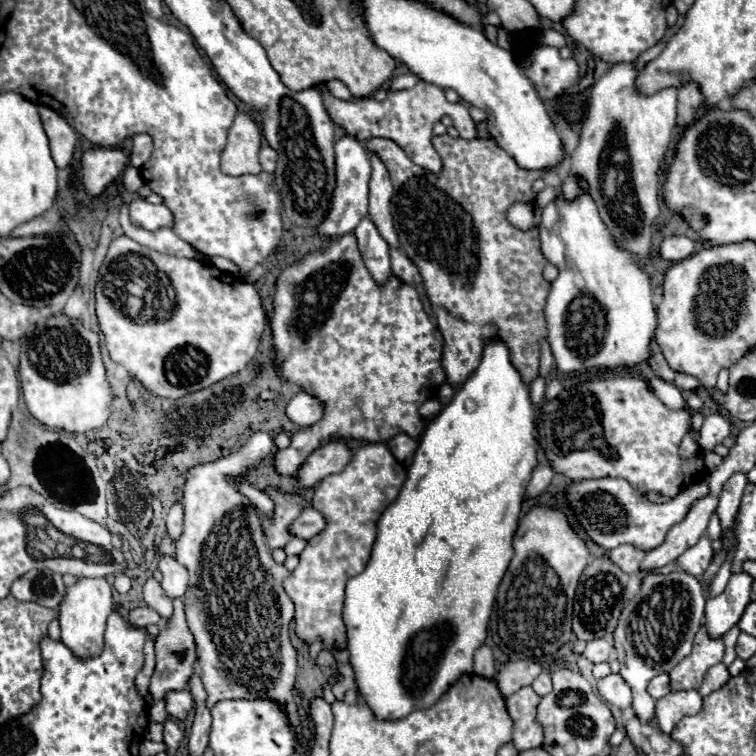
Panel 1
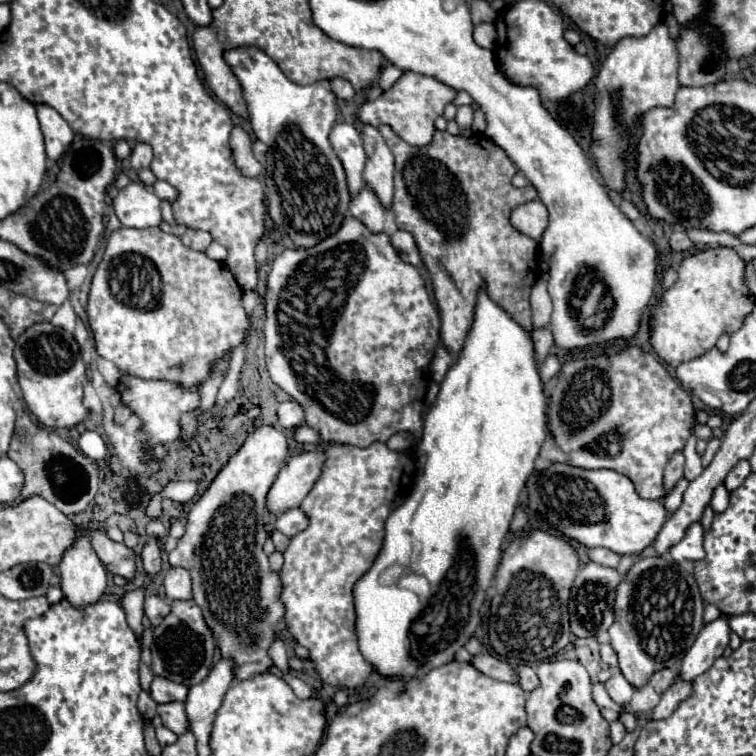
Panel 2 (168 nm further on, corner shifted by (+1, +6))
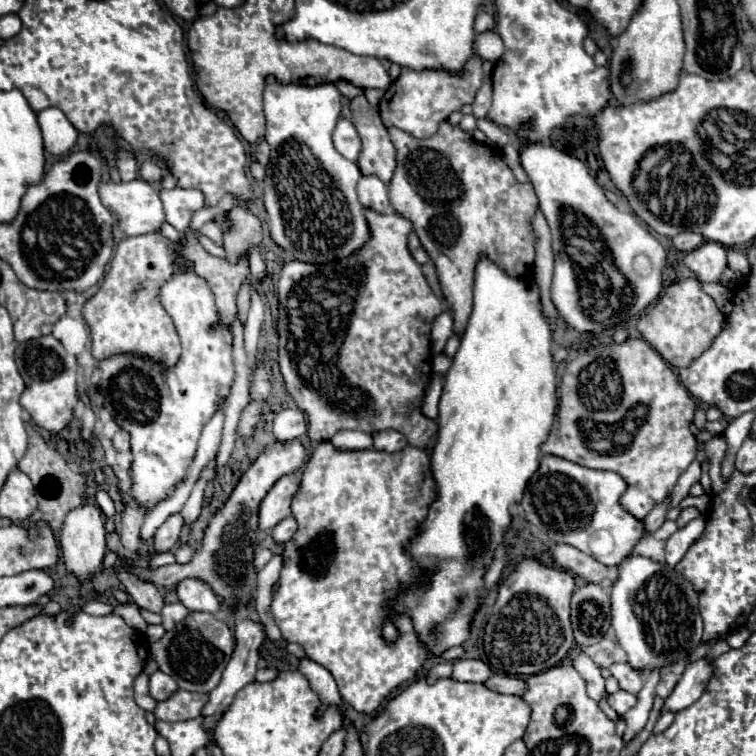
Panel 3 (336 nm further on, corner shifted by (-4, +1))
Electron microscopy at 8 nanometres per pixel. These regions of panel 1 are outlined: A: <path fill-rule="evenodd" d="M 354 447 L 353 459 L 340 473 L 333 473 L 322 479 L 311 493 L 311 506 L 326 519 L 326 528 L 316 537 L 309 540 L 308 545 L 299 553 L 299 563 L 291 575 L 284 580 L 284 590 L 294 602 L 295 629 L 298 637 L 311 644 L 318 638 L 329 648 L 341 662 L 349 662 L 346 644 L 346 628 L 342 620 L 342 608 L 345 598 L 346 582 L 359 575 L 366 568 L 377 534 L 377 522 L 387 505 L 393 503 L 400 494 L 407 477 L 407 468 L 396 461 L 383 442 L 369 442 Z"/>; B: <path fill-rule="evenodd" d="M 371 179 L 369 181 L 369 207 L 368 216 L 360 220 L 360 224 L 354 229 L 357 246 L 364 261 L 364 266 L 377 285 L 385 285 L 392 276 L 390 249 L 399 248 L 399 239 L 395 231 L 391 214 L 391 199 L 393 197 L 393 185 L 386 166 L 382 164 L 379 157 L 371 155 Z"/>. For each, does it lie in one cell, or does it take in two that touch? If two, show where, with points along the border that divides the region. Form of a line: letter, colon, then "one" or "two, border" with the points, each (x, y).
A: one
B: two, border (368, 216), (378, 234), (391, 247)

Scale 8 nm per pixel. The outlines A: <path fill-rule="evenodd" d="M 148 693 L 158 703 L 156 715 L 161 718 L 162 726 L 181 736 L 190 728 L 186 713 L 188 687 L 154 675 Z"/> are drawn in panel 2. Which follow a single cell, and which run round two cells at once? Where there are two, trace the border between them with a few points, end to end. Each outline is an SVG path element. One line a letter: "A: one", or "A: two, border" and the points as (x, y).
A: two, border (185, 702), (183, 700), (172, 700), (158, 704)

